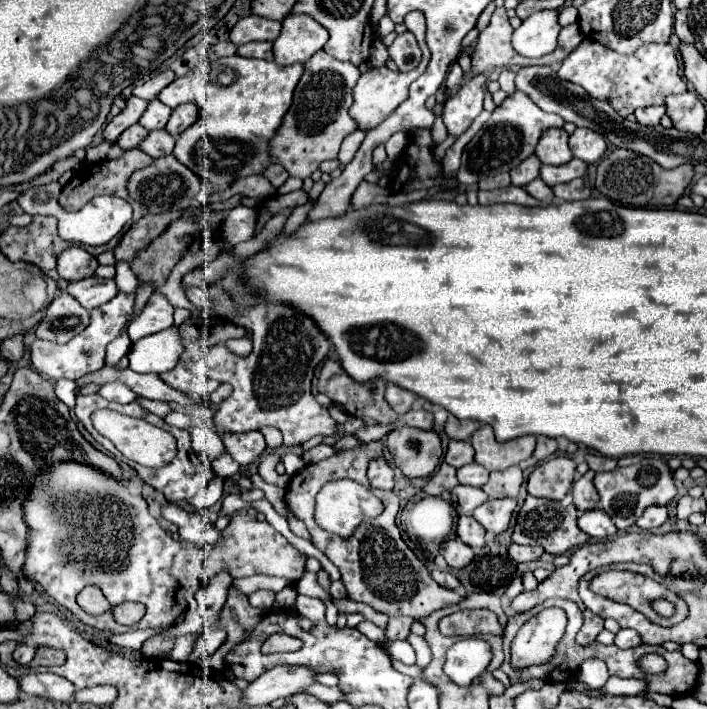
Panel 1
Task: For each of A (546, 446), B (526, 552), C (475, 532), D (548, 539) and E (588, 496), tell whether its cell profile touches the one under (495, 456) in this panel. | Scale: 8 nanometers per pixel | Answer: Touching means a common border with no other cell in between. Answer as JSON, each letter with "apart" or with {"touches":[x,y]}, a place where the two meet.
{"A":{"touches":[535,445]},"B":"apart","C":"apart","D":"apart","E":"apart"}

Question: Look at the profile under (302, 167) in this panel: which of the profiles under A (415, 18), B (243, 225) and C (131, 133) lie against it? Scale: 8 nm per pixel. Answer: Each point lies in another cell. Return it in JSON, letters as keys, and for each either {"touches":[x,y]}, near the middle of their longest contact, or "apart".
{"A":{"touches":[352,103]},"B":"apart","C":"apart"}

